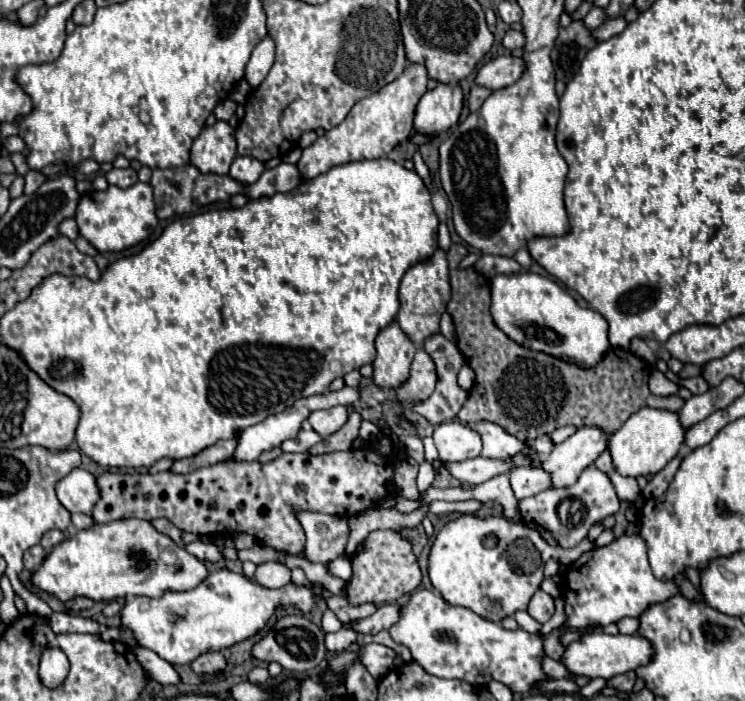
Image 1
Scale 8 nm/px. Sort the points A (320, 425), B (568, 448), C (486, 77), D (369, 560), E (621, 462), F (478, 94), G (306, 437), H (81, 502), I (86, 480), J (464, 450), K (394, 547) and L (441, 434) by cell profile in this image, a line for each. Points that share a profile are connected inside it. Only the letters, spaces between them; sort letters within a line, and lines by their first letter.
A
B
C
D K
E
F
G
H I
J L

